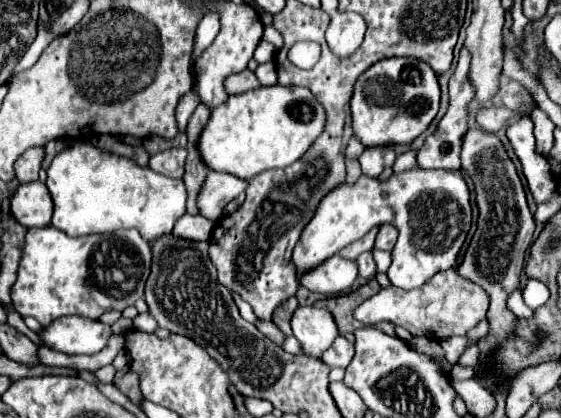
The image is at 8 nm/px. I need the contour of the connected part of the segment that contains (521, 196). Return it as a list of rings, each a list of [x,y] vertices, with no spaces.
[[[470,128],[464,134],[462,148],[462,168],[472,178],[476,186],[476,202],[480,208],[478,230],[470,242],[470,248],[464,254],[464,262],[458,266],[458,274],[480,284],[490,296],[490,332],[484,338],[484,344],[478,344],[482,352],[488,352],[494,344],[500,344],[502,338],[512,332],[516,316],[506,308],[506,298],[512,290],[520,286],[520,274],[524,268],[524,252],[534,240],[534,216],[528,208],[522,180],[516,172],[514,162],[506,154],[502,140],[496,134]]]

